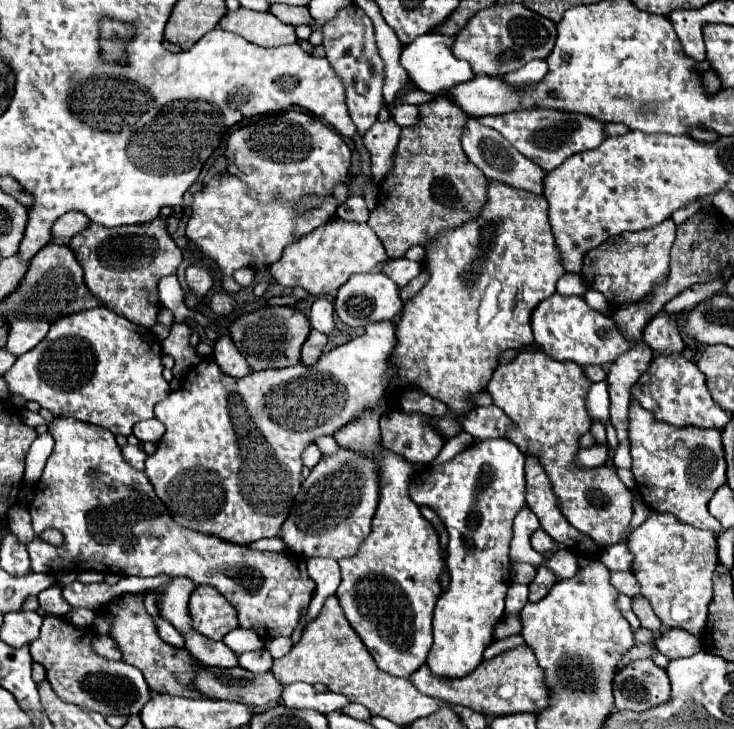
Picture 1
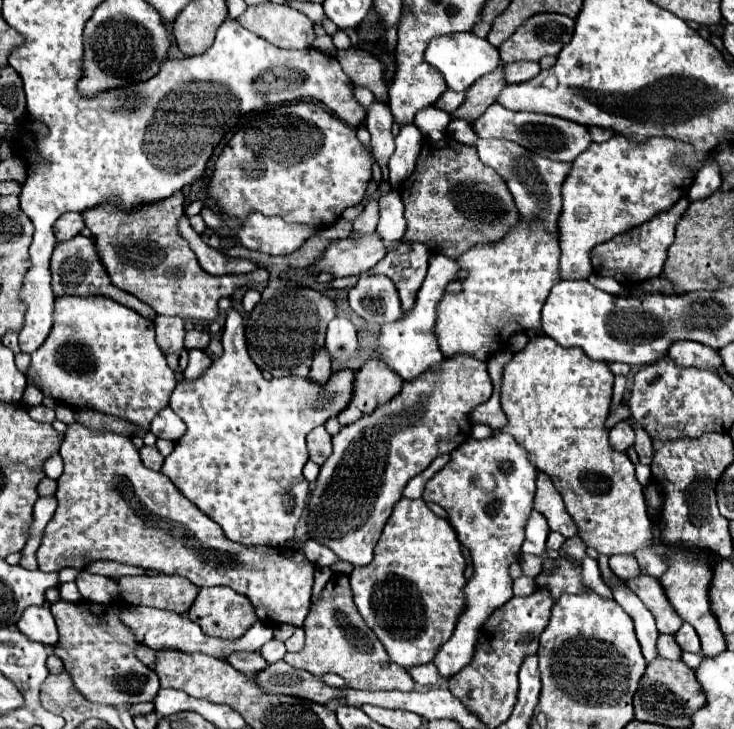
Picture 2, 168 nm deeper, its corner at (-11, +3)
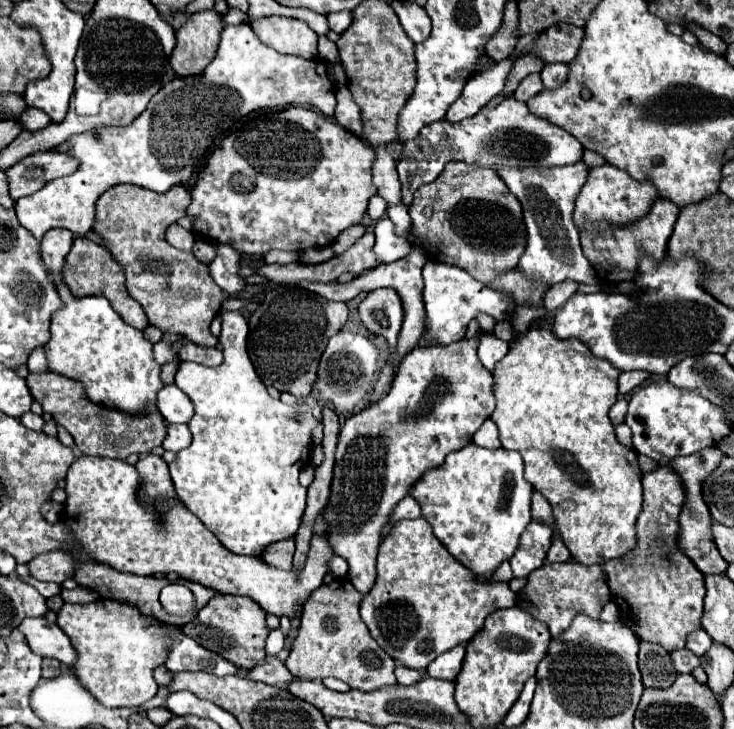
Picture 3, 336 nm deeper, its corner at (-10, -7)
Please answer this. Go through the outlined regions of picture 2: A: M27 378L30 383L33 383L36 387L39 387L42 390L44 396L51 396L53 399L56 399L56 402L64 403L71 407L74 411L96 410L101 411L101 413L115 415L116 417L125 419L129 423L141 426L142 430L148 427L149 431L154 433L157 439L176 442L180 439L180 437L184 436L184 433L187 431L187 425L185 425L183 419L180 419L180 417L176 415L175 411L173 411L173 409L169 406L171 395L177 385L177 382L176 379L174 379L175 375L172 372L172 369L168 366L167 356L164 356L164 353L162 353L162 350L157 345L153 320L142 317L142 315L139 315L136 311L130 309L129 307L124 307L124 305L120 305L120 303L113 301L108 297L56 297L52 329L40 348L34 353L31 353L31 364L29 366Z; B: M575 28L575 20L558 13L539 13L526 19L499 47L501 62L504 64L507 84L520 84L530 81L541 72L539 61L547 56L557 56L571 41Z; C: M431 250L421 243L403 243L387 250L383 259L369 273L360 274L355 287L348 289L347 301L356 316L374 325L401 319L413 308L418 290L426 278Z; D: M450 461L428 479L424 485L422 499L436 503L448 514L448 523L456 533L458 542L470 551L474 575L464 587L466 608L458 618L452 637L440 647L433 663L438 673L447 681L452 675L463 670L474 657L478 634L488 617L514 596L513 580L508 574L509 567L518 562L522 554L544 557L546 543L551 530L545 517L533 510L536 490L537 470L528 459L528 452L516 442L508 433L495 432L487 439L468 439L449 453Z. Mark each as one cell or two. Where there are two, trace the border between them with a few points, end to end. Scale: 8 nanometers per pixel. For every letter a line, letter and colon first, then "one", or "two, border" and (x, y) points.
A: two, border (168, 406), (166, 405), (153, 417), (149, 426)
B: two, border (538, 62), (514, 60), (505, 64)
C: two, border (368, 273), (385, 274), (393, 282), (404, 313)
D: two, border (532, 509), (524, 528), (524, 540), (520, 547), (522, 553)

